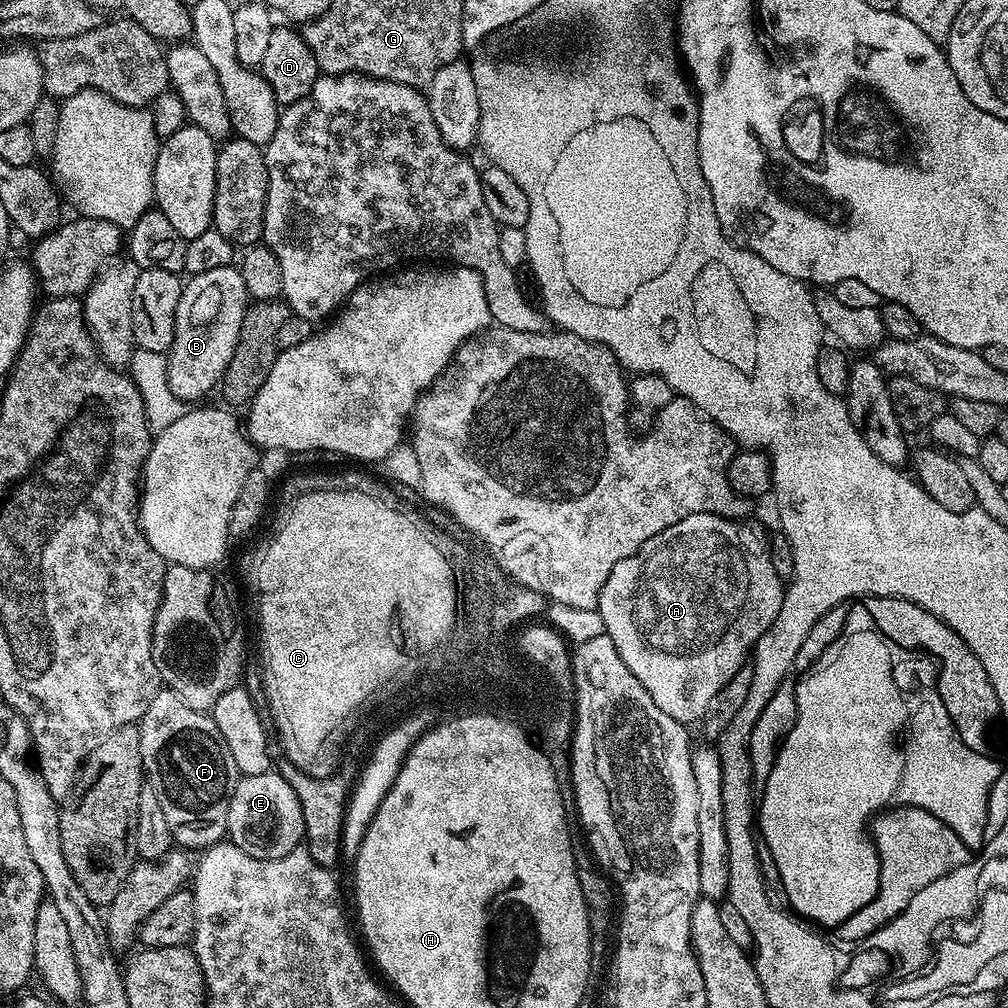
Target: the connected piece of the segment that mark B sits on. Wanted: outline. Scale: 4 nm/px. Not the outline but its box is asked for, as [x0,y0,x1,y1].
[166,266,250,402]

